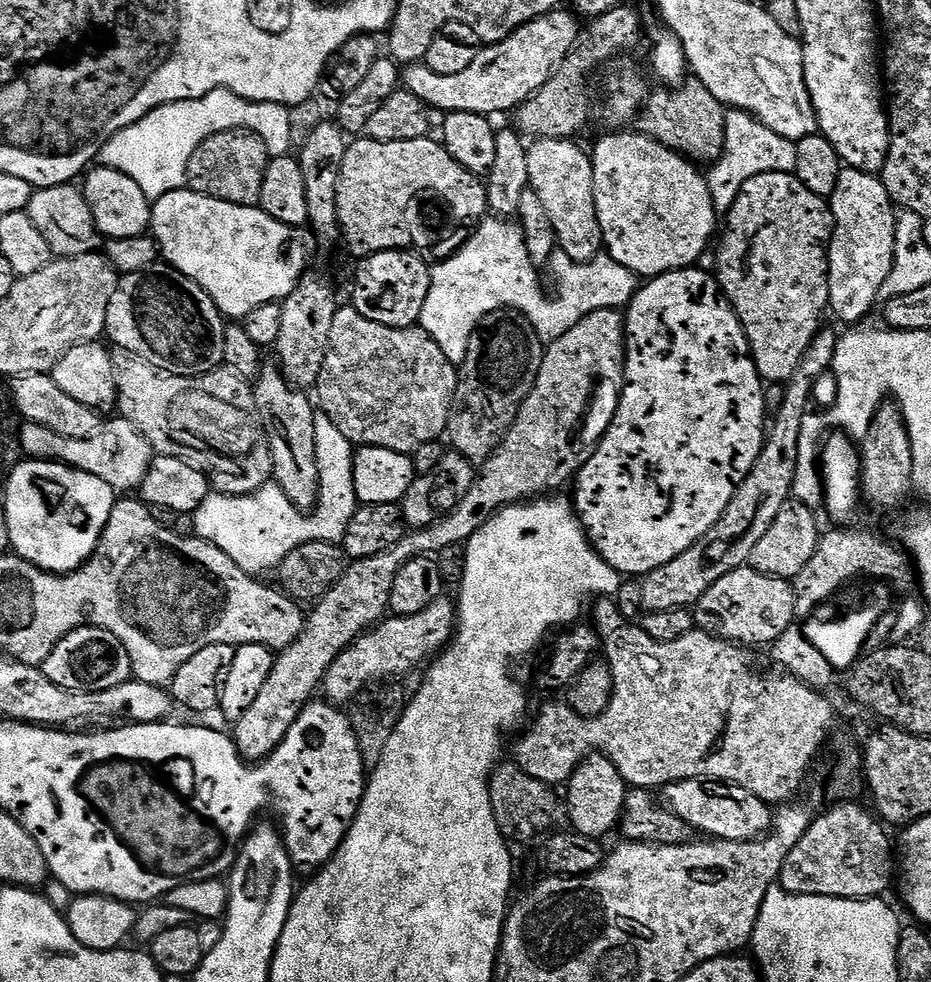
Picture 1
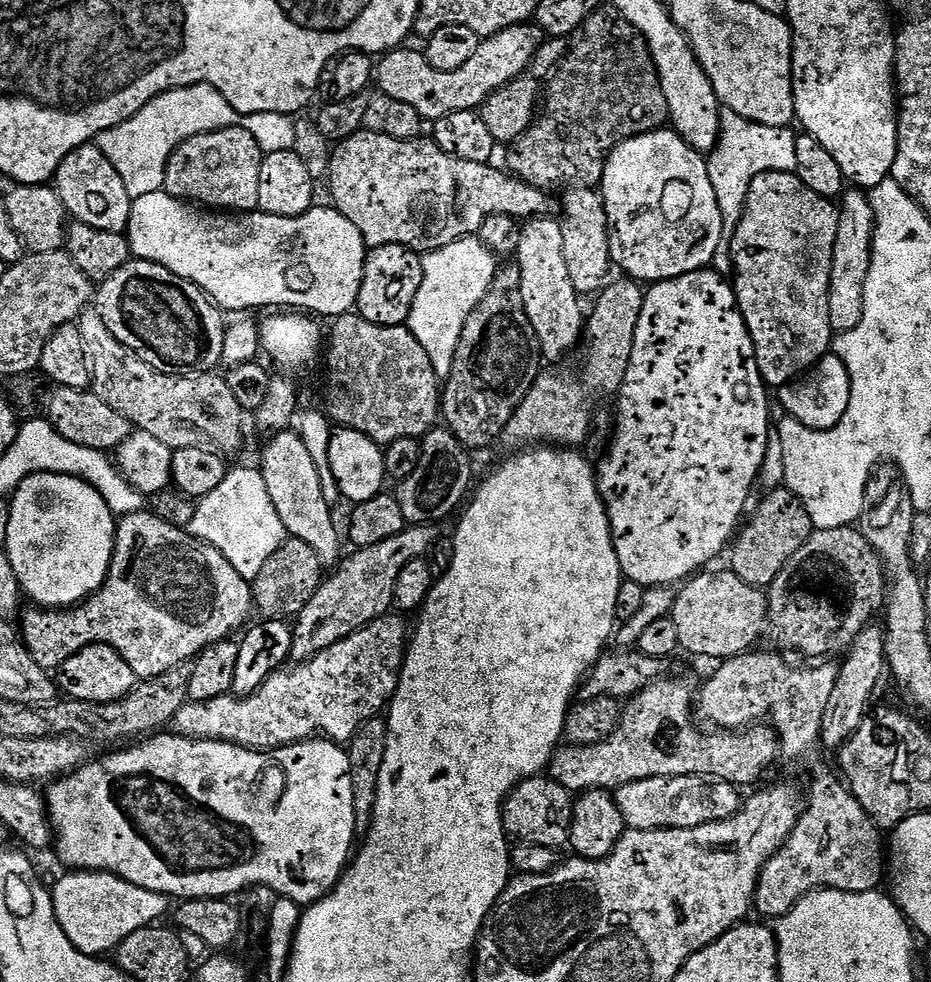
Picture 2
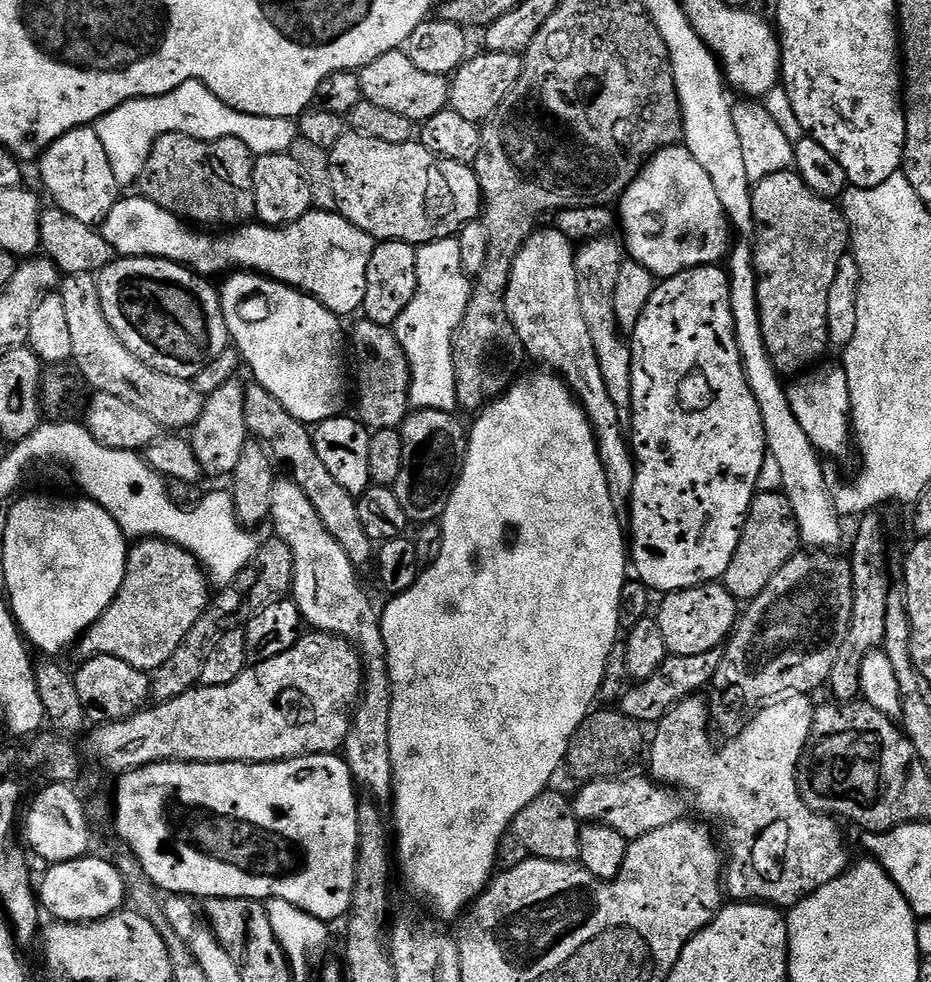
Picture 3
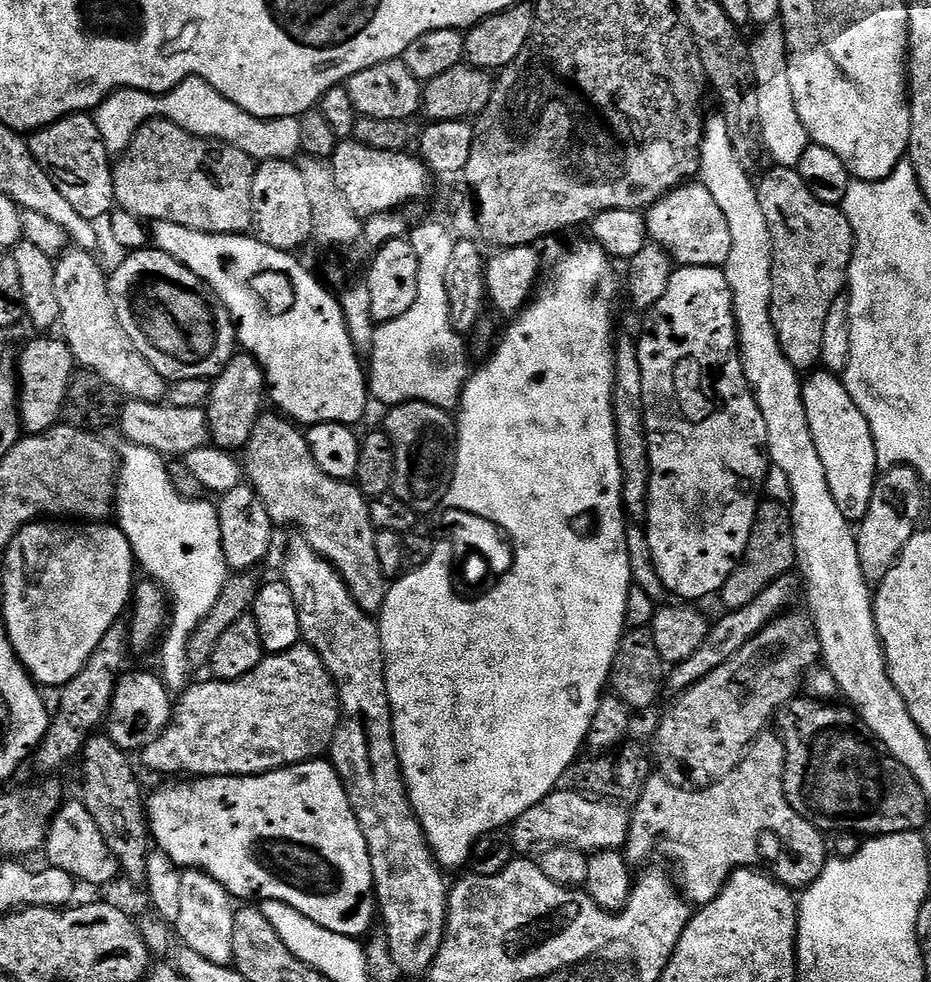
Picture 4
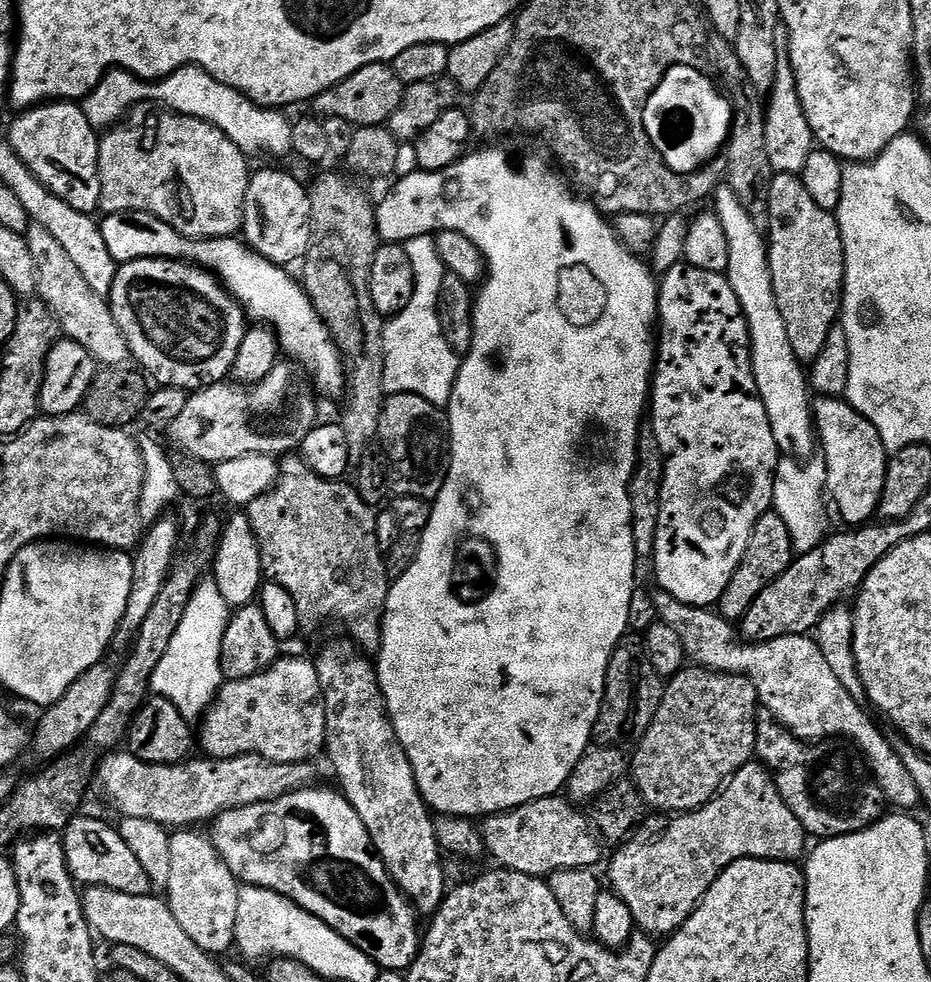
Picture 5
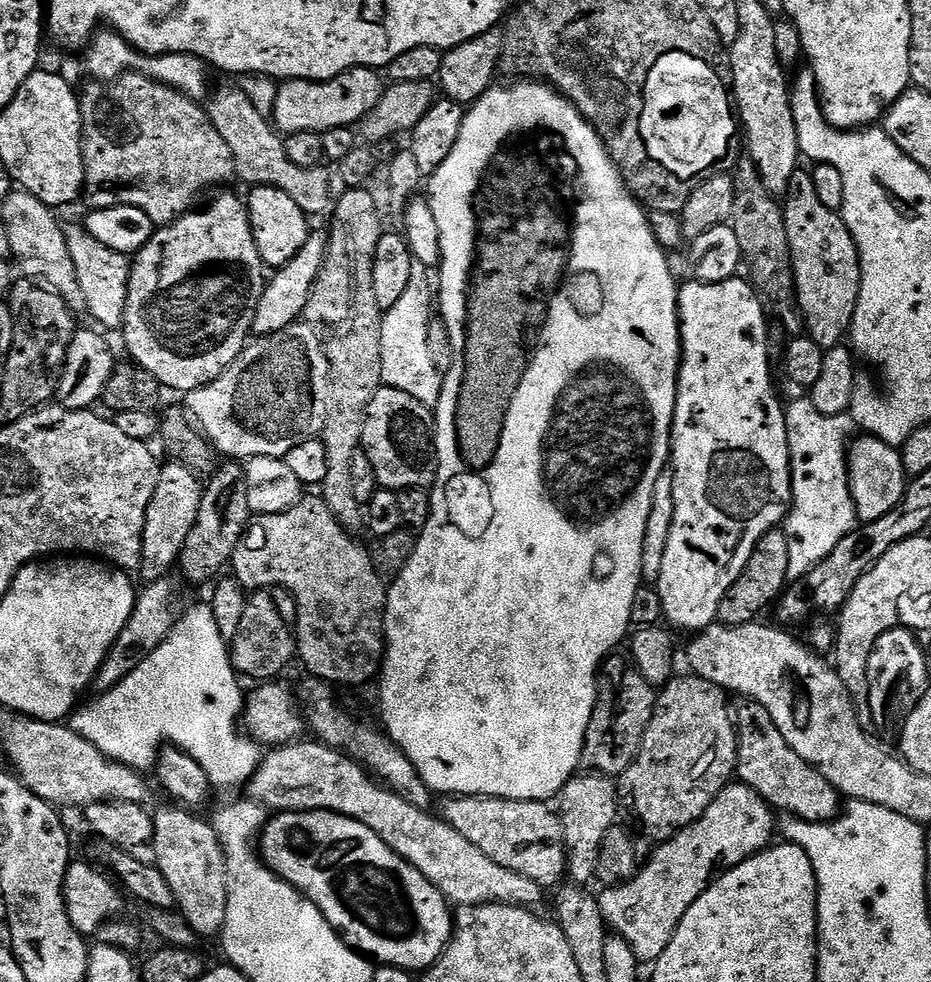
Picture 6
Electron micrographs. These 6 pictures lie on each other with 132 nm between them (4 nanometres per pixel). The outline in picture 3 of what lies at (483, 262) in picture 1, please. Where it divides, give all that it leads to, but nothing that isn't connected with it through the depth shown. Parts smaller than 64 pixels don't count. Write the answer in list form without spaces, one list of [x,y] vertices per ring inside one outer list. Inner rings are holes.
[[[459,239],[435,240],[416,248],[418,286],[410,306],[396,319],[394,331],[412,367],[411,407],[455,413],[456,371],[451,360],[452,342],[472,301],[469,273],[460,261]]]

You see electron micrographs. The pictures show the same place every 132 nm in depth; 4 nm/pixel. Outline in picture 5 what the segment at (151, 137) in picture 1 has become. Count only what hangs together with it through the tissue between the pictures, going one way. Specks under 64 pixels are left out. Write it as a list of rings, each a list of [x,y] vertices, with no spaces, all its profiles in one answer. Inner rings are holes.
[[[195,66],[179,68],[163,80],[140,80],[132,72],[119,70],[107,72],[93,92],[84,97],[82,107],[86,122],[90,122],[92,128],[107,130],[113,124],[119,124],[135,104],[145,102],[159,104],[173,112],[181,112],[184,116],[193,116],[218,126],[218,130],[222,130],[222,134],[226,134],[226,138],[230,138],[230,142],[234,142],[234,146],[246,154],[269,152],[272,156],[287,157],[292,151],[292,120],[284,117],[283,111],[255,104],[238,90],[218,82],[218,78]]]

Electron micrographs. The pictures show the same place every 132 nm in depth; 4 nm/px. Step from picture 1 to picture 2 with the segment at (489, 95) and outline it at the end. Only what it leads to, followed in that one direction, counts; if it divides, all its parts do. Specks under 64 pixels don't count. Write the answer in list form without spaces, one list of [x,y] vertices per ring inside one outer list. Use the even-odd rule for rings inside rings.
[[[515,24],[498,34],[481,39],[478,50],[474,50],[474,58],[470,58],[470,62],[466,62],[466,66],[458,66],[458,70],[450,70],[449,72],[434,70],[434,66],[430,66],[423,51],[411,52],[408,46],[401,46],[387,53],[381,59],[384,60],[381,64],[379,61],[375,65],[374,80],[377,85],[380,83],[379,91],[383,95],[396,98],[398,102],[406,102],[406,106],[414,106],[414,110],[418,110],[418,114],[425,121],[435,122],[441,120],[446,114],[479,109],[489,94],[499,92],[502,86],[506,86],[514,78],[518,78],[530,67],[541,43],[541,33],[535,27],[528,24]]]

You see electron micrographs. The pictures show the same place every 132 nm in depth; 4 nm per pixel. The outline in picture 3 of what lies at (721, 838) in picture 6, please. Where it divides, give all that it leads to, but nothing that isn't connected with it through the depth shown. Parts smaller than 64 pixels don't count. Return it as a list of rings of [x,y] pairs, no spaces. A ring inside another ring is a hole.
[[[697,694],[686,698],[682,702],[678,702],[678,706],[674,706],[674,710],[670,710],[665,714],[657,724],[654,725],[653,734],[650,736],[650,752],[652,748],[652,772],[651,779],[665,785],[671,786],[677,790],[683,790],[689,797],[690,795],[696,799],[696,808],[701,812],[703,819],[708,822],[717,820],[718,823],[724,824],[724,840],[726,845],[726,867],[722,872],[722,887],[729,897],[736,902],[759,902],[762,904],[771,904],[773,908],[781,910],[791,910],[798,902],[802,902],[810,894],[814,894],[822,886],[826,886],[830,882],[834,882],[839,876],[843,876],[850,867],[850,859],[848,860],[848,844],[844,841],[844,832],[839,828],[841,825],[837,823],[831,815],[814,811],[807,802],[804,801],[802,791],[802,780],[796,777],[796,771],[801,771],[802,761],[806,756],[808,747],[808,739],[810,738],[810,730],[814,726],[814,714],[817,705],[812,704],[813,697],[808,694],[789,694],[783,698],[777,698],[771,702],[765,703],[759,709],[760,712],[729,744],[724,744],[717,750],[712,745],[712,740],[708,737],[708,732],[704,729],[704,723],[708,720],[708,704],[704,701],[703,695]]]

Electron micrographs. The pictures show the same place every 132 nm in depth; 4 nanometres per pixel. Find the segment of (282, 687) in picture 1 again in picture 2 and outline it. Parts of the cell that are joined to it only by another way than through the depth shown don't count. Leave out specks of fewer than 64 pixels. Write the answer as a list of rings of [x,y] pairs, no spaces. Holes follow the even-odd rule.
[[[620,278],[617,284],[609,283],[599,293],[600,301],[586,316],[582,333],[586,341],[584,361],[576,376],[568,372],[541,371],[526,398],[522,398],[518,410],[514,410],[514,418],[506,422],[502,444],[512,448],[508,450],[527,450],[533,446],[580,446],[576,444],[587,442],[596,403],[607,396],[615,397],[624,385],[630,354],[634,350],[634,330],[638,330],[638,318],[642,318],[644,293],[645,289],[631,278]],[[432,524],[405,526],[394,538],[386,538],[386,542],[355,549],[351,553],[353,556],[345,555],[335,565],[336,573],[325,579],[314,598],[310,598],[294,617],[291,659],[301,662],[316,656],[334,646],[334,642],[342,642],[342,638],[350,638],[350,634],[362,630],[370,622],[389,615],[394,608],[394,586],[398,574],[402,574],[402,566],[410,566],[410,562],[423,560],[431,553],[438,543],[434,529]]]

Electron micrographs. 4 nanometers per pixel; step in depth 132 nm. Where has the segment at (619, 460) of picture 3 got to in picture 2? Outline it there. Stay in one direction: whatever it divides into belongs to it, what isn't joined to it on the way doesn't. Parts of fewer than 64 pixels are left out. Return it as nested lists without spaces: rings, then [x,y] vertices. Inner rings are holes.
[[[538,216],[523,221],[518,232],[515,263],[520,269],[520,289],[530,326],[540,340],[543,359],[560,360],[576,343],[582,340],[586,323],[585,309],[580,309],[581,297],[570,282],[570,273],[566,270],[566,257],[562,251],[563,223],[559,219]]]

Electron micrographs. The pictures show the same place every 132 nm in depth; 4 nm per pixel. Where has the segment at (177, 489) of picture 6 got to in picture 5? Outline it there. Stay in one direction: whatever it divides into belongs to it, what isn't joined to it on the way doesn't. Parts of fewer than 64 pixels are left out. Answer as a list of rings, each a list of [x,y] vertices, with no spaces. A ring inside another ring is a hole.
[[[169,514],[160,515],[157,520],[151,521],[143,533],[142,539],[132,556],[134,579],[130,581],[130,598],[126,602],[126,614],[122,614],[122,622],[116,631],[115,647],[127,649],[135,640],[138,630],[142,630],[142,621],[148,616],[154,602],[162,591],[162,585],[172,569],[172,561],[178,555],[180,542],[180,524]]]

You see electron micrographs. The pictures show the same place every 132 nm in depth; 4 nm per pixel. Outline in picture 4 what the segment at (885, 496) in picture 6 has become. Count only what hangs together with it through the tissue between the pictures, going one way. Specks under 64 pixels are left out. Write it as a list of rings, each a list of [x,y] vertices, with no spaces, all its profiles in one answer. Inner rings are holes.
[[[816,370],[809,376],[812,377],[802,384],[802,402],[806,406],[806,422],[810,422],[810,434],[814,434],[818,458],[822,458],[822,466],[826,466],[830,494],[834,494],[838,510],[842,510],[849,522],[859,522],[866,510],[870,510],[870,498],[878,475],[876,447],[870,426],[837,373]]]

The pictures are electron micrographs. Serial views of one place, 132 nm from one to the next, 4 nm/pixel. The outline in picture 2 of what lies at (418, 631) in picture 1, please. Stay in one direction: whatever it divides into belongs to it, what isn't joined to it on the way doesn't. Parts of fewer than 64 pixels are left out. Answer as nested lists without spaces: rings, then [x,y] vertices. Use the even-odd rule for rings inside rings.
[[[400,614],[378,618],[362,630],[350,634],[350,638],[342,638],[342,642],[334,642],[334,646],[292,666],[296,668],[285,666],[270,674],[270,678],[266,678],[266,682],[262,682],[262,686],[249,696],[229,694],[210,702],[193,700],[184,704],[173,718],[171,727],[179,735],[190,736],[194,740],[221,740],[257,750],[285,748],[288,744],[299,744],[301,740],[319,736],[334,740],[341,746],[347,745],[360,727],[368,720],[377,719],[392,703],[410,639],[410,628],[404,625],[404,620],[405,617]]]

